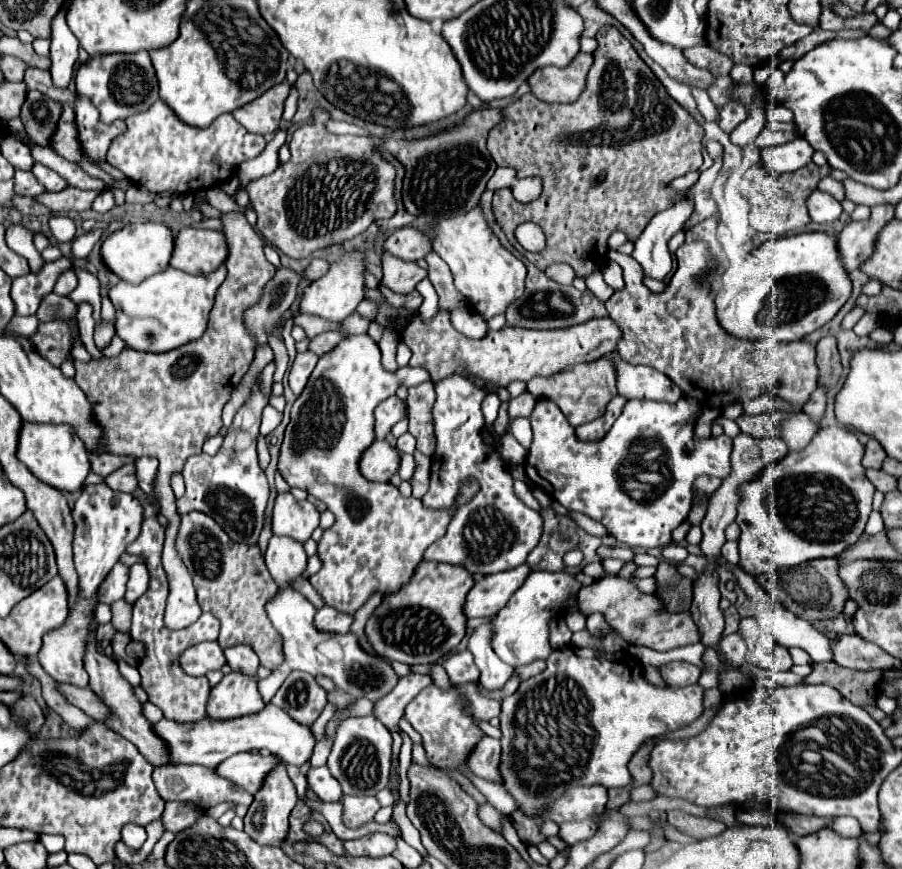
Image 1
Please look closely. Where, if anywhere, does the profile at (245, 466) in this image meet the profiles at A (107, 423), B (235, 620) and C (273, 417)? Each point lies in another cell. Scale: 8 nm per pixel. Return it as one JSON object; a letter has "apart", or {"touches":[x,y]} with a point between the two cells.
{"A":{"touches":[189,457]},"B":{"touches":[221,527]},"C":{"touches":[261,418]}}

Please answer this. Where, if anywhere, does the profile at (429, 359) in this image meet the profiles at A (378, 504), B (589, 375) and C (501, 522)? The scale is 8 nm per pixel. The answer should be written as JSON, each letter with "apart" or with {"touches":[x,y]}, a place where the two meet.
{"A":{"touches":[422,368]},"B":{"touches":[567,368]},"C":{"touches":[463,375]}}

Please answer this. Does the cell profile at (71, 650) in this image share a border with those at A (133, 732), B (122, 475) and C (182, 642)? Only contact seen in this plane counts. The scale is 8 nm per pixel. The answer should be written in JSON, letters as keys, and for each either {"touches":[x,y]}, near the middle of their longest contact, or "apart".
{"A":{"touches":[83,661]},"B":{"touches":[116,490]},"C":{"touches":[137,536]}}

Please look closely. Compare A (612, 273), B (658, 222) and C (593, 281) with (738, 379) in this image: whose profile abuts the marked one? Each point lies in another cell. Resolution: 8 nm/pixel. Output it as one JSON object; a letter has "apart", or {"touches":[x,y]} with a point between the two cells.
{"A":{"touches":[621,271]},"B":{"touches":[637,263]},"C":{"touches":[609,296]}}

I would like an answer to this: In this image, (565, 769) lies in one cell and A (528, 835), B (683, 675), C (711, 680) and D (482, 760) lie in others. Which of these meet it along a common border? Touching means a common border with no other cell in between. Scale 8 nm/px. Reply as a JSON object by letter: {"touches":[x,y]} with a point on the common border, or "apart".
{"A":{"touches":[528,814]},"B":{"touches":[681,687]},"C":{"touches":[701,686]},"D":{"touches":[499,763]}}

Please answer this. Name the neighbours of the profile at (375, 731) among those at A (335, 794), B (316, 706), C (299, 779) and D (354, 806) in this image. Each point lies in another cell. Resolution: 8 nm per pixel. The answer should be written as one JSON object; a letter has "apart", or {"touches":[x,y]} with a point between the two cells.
{"A":{"touches":[335,779]},"B":"apart","C":"apart","D":{"touches":[359,795]}}

